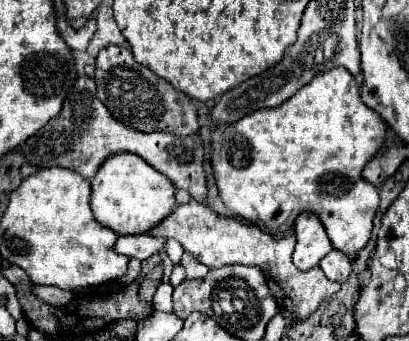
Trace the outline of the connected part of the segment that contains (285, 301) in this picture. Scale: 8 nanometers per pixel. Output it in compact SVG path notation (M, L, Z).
M191 200L187 204L179 204L173 214L169 214L159 226L155 226L151 236L157 238L175 238L181 242L181 246L193 254L199 262L203 262L209 268L219 268L225 264L247 264L247 266L259 266L267 278L269 292L277 306L281 310L287 310L293 314L293 320L305 320L317 306L335 294L339 290L339 282L329 280L319 266L311 270L299 270L291 262L291 254L295 248L295 234L287 234L283 238L275 238L267 232L263 232L257 224L241 222L233 216L221 216L215 210L211 210L207 204L201 204L197 200Z

